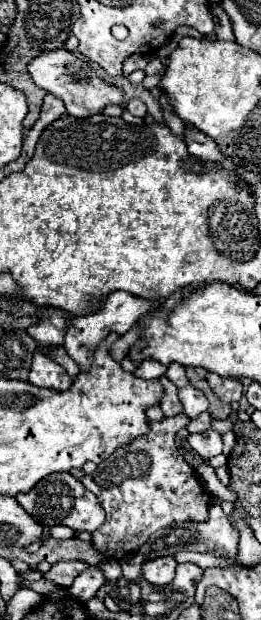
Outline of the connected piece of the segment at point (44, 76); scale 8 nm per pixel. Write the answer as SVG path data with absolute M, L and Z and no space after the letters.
M55 49L49 53L41 53L33 61L29 61L27 69L35 85L59 97L65 103L67 113L73 117L91 117L95 113L101 113L107 105L125 105L123 89L101 79L95 65L87 57L81 57L81 53L77 51Z

